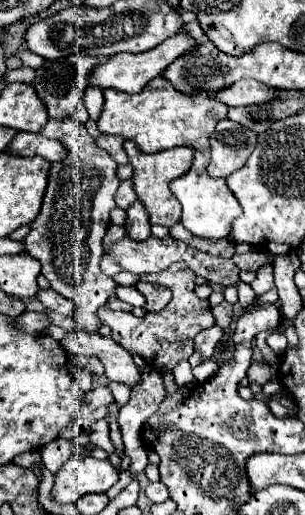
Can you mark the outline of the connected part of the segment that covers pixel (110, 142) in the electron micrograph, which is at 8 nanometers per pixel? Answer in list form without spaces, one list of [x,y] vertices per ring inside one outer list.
[[[101,133],[95,139],[95,143],[97,143],[97,147],[105,149],[117,165],[125,165],[127,163],[127,155],[123,151],[123,139],[121,137],[117,137],[117,135],[103,135]]]

